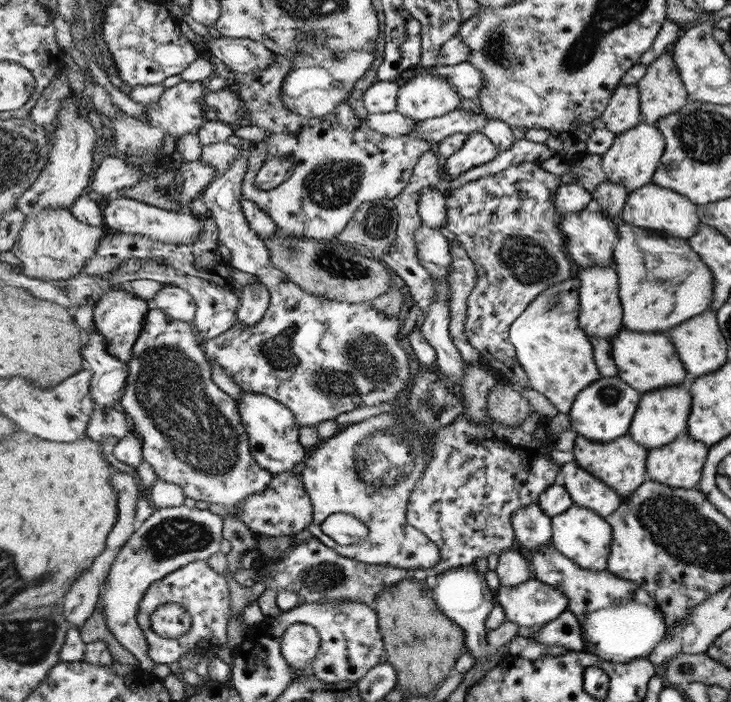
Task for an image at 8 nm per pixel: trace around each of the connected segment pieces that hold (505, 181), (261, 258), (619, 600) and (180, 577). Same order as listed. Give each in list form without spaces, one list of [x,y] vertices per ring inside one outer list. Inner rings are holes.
[[[528,161],[509,166],[498,174],[483,176],[475,181],[470,181],[460,188],[452,189],[446,195],[447,219],[446,228],[454,232],[460,247],[468,253],[468,257],[476,266],[476,286],[468,295],[466,304],[467,323],[466,333],[484,358],[484,366],[496,370],[498,378],[504,385],[510,380],[514,383],[511,387],[530,387],[526,373],[519,363],[518,351],[511,343],[510,328],[536,300],[537,296],[559,283],[564,283],[572,276],[572,264],[566,256],[566,240],[558,230],[558,216],[554,210],[554,196],[562,184],[560,175],[546,172],[538,162]],[[518,192],[524,192],[526,197],[520,199]]]
[[[243,140],[239,156],[219,177],[202,193],[207,205],[208,215],[217,224],[218,240],[232,255],[232,267],[258,278],[270,290],[271,301],[263,320],[251,327],[234,325],[222,334],[207,340],[204,345],[208,356],[216,360],[226,375],[243,391],[264,393],[274,397],[295,415],[300,427],[315,426],[326,420],[334,419],[342,412],[350,412],[360,406],[376,406],[382,402],[394,401],[410,382],[408,354],[398,346],[398,330],[403,326],[402,318],[390,318],[378,312],[370,302],[348,303],[347,301],[328,300],[323,296],[308,292],[290,281],[282,271],[276,269],[271,261],[271,252],[248,224],[242,209],[242,182],[247,174],[250,150],[254,147],[251,140]]]
[[[553,543],[528,550],[532,572],[540,582],[553,586],[568,599],[568,608],[576,616],[584,637],[584,652],[598,656],[602,662],[627,663],[651,654],[667,633],[666,617],[659,603],[635,582],[617,577],[610,570],[581,568],[564,556]]]
[[[198,560],[184,568],[169,574],[164,580],[155,582],[144,595],[139,612],[139,623],[143,625],[151,644],[150,656],[157,664],[174,664],[180,662],[188,652],[205,653],[209,649],[217,649],[227,641],[227,626],[231,610],[231,592],[226,577],[210,568],[208,560]],[[168,603],[180,603],[194,617],[192,630],[182,638],[164,638],[154,629],[153,614]]]

